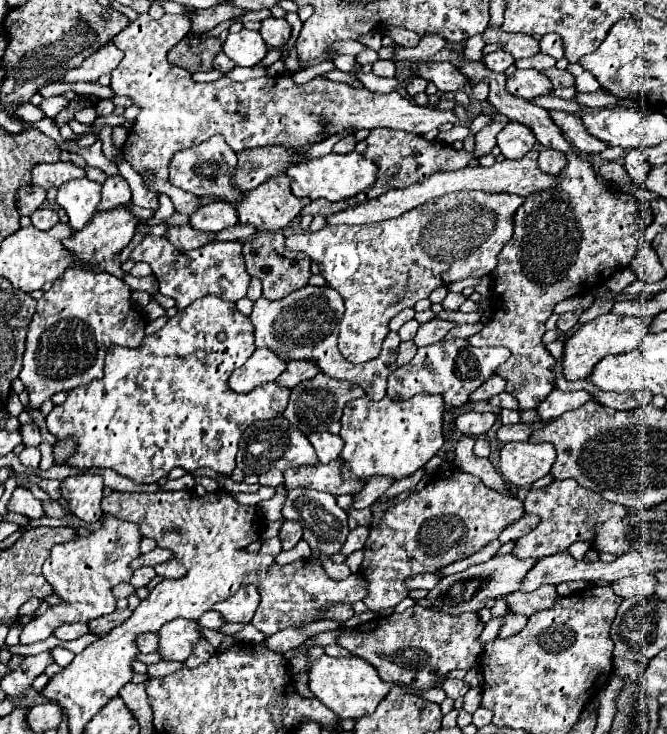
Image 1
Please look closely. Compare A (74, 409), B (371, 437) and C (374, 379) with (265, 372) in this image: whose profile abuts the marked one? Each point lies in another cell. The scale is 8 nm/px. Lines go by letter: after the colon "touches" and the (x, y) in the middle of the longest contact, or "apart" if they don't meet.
A: touches (239, 367)
B: apart
C: touches (273, 352)

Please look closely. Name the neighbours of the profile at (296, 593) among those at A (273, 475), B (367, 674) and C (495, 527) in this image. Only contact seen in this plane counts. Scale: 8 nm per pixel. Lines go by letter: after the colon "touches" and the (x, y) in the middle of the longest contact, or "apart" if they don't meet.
A: apart
B: apart
C: touches (367, 585)

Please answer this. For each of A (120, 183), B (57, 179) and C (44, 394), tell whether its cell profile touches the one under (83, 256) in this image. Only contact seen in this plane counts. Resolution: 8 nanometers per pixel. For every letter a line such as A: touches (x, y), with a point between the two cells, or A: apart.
A: touches (113, 207)
B: apart
C: touches (99, 269)

